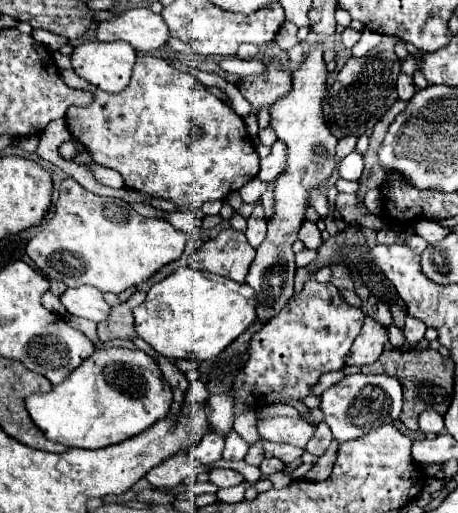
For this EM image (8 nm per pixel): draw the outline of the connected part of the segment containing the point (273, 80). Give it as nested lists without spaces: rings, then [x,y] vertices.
[[[270,60],[266,62],[266,70],[262,74],[238,78],[236,86],[252,106],[250,114],[246,116],[246,130],[249,136],[254,136],[259,131],[257,121],[259,109],[270,107],[278,96],[290,92],[290,72],[282,68],[278,60]]]

